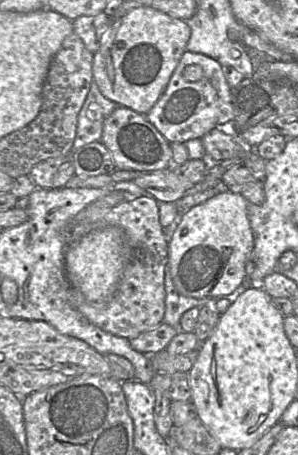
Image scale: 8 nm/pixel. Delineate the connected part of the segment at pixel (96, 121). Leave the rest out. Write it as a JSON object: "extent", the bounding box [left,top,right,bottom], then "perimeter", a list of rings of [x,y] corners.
{"extent":[72,81,117,151],"perimeter":[[[93,81],[78,116],[72,151],[87,144],[100,141],[104,122],[116,107],[117,104],[102,95],[97,84]]]}

